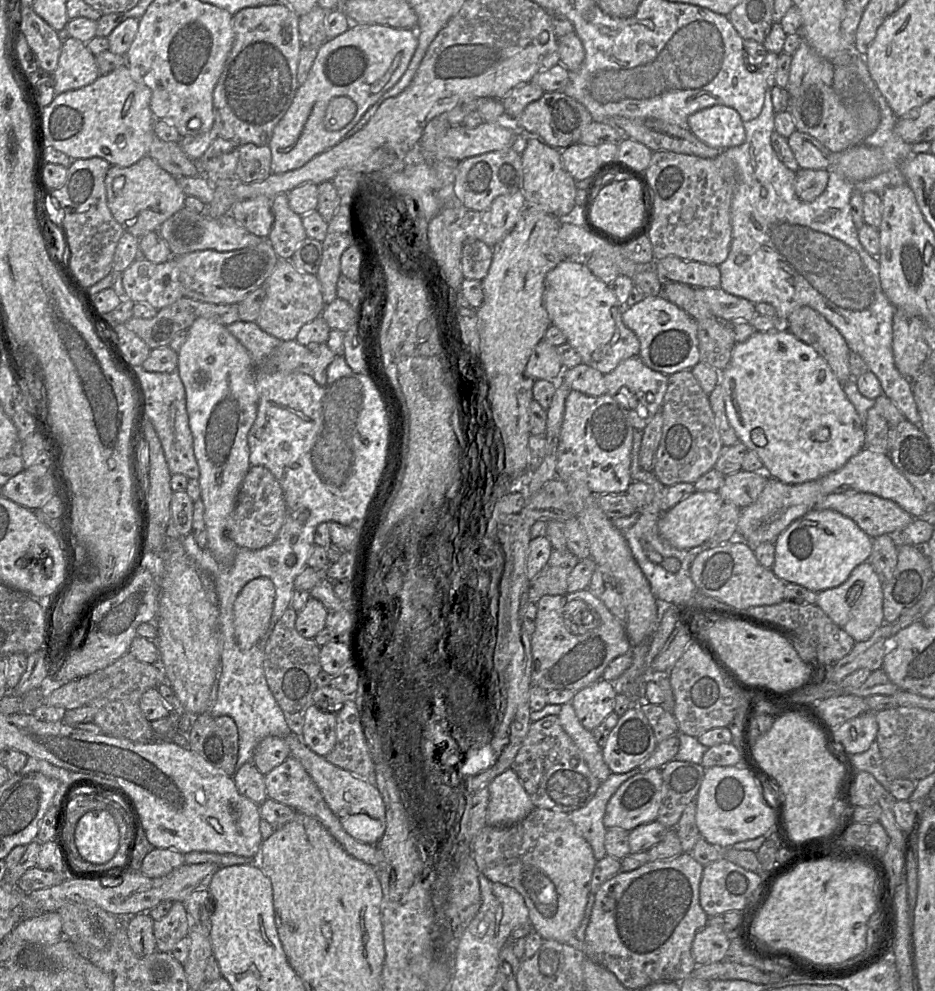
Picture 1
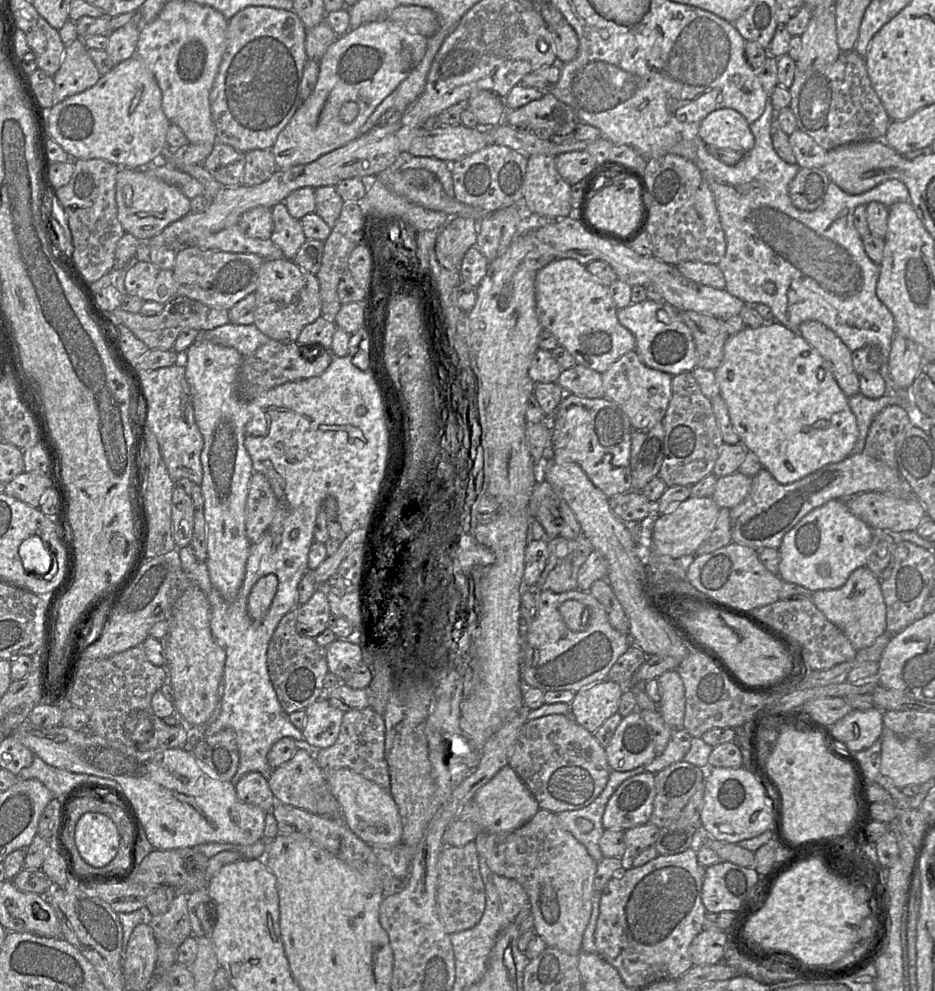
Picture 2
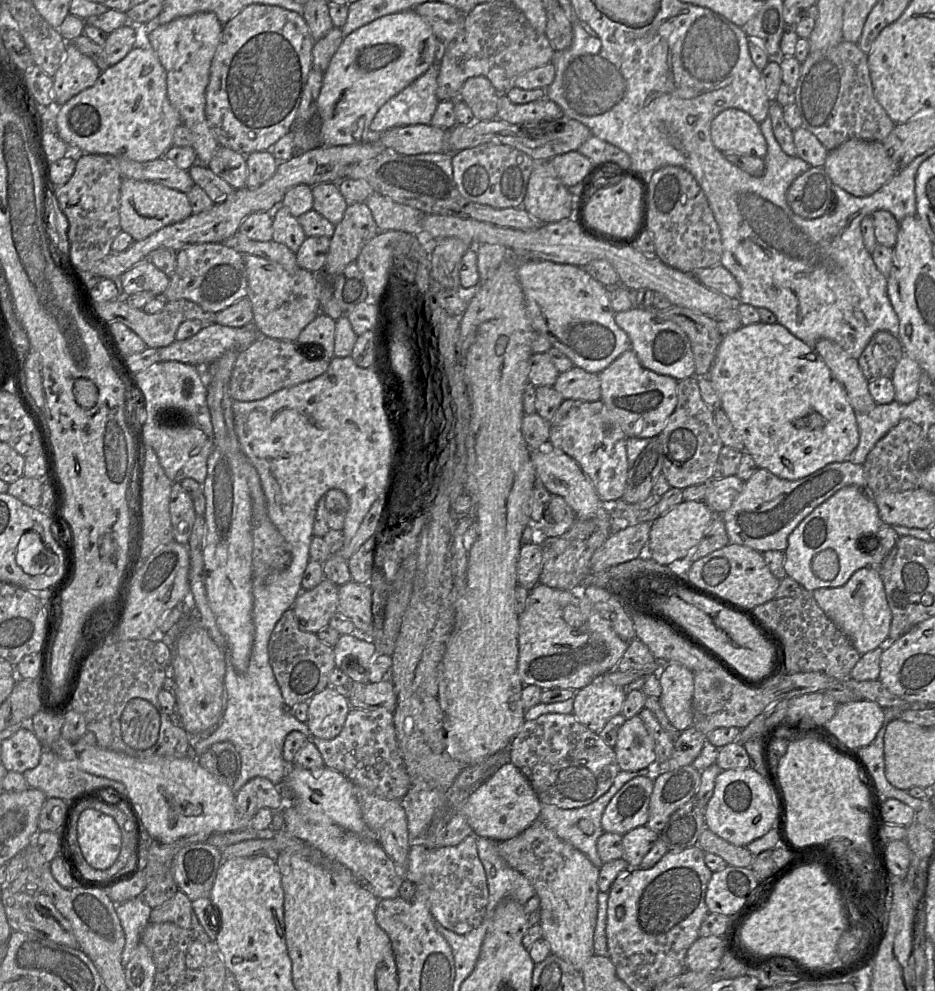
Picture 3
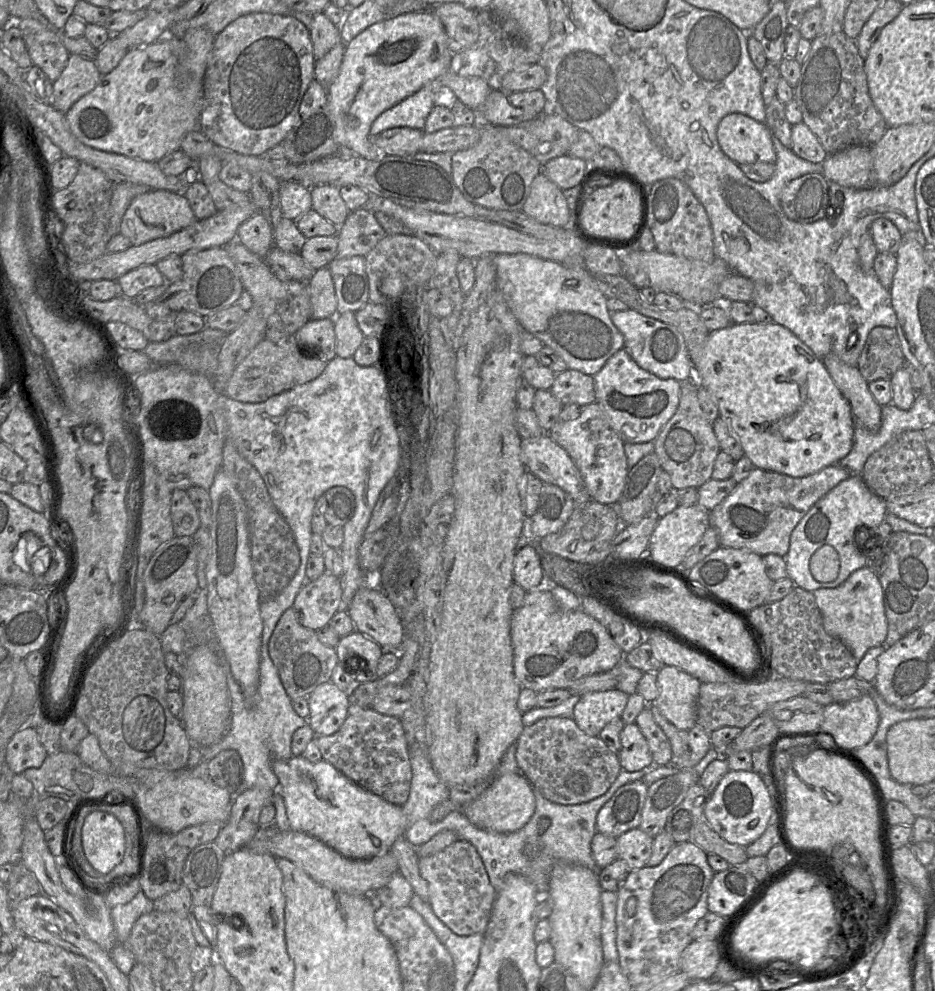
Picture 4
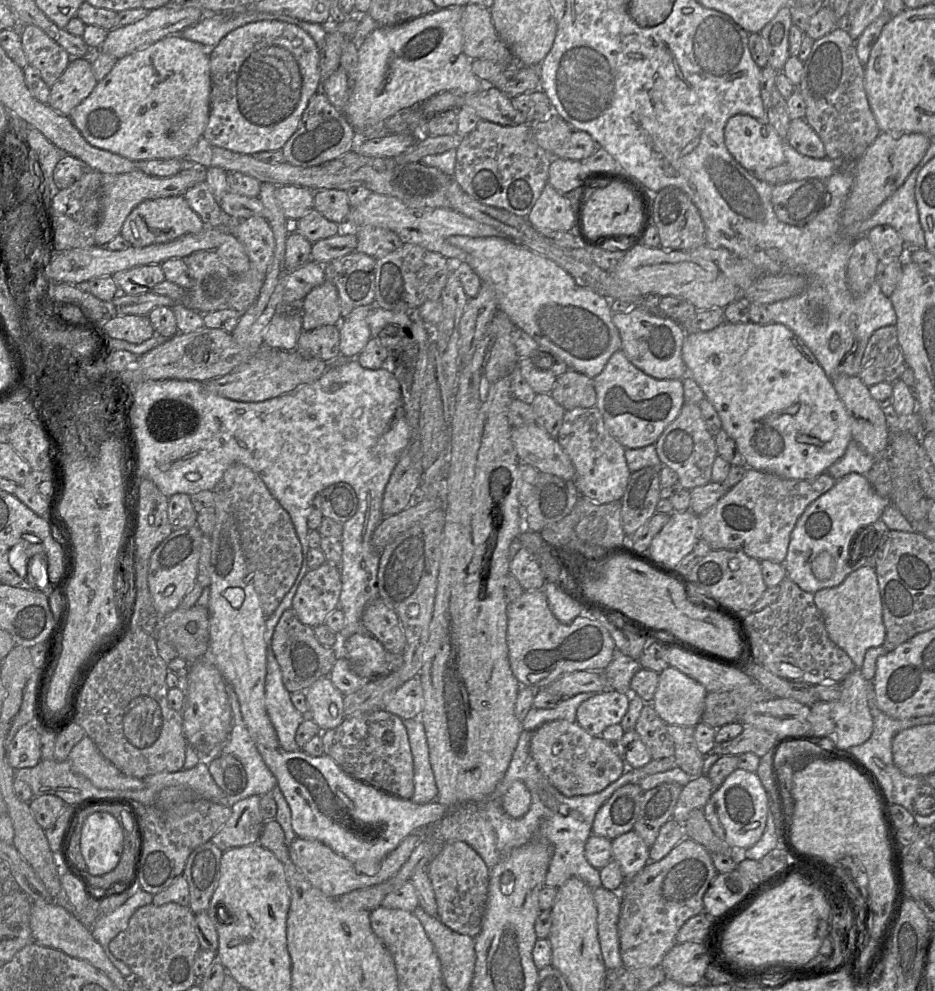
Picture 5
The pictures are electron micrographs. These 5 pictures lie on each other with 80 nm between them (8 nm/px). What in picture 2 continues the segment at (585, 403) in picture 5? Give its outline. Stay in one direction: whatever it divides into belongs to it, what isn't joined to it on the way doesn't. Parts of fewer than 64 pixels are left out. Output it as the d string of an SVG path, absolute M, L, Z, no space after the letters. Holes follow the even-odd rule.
M576 364L561 371L557 384L565 394L591 399L601 398L604 396L601 374Z

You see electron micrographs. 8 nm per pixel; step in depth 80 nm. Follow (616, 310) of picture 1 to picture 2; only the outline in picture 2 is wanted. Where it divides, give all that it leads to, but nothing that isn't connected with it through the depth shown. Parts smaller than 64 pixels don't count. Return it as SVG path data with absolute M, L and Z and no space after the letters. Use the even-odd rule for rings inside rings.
M554 259L540 269L535 278L536 313L543 330L549 331L575 359L576 364L603 373L622 355L635 349L635 338L617 319L617 307L609 286L596 279L586 265L574 259Z

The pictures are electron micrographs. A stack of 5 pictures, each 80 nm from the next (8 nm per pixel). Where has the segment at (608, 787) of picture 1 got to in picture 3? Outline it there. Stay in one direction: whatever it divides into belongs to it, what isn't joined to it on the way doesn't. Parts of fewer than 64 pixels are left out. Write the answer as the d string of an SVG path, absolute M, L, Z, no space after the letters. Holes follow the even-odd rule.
M647 769L636 772L624 772L620 770L608 791L593 803L575 809L561 809L554 805L541 804L541 811L538 819L540 819L560 839L582 852L594 866L600 869L603 862L597 852L597 840L604 833L601 827L603 812L615 793L629 780L639 776L653 776L653 772L652 770Z

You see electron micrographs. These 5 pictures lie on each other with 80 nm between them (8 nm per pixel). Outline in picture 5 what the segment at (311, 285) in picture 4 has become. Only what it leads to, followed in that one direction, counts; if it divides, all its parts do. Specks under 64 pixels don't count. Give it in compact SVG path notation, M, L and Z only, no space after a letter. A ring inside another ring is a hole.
M325 280L323 284L313 288L301 302L302 305L302 331L311 331L324 325L334 325L342 322L340 300L335 286Z

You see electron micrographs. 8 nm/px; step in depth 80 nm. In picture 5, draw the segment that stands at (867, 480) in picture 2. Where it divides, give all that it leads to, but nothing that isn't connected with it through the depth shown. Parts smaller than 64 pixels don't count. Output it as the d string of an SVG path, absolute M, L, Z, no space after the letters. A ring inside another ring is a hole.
M748 467L741 481L729 488L715 505L698 515L700 538L705 539L709 543L711 550L743 551L748 556L759 561L770 560L783 564L788 552L791 532L796 522L808 505L830 490L836 481L827 472L813 479L794 480Z

